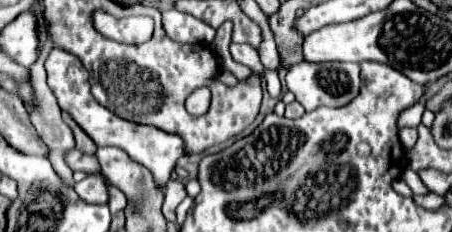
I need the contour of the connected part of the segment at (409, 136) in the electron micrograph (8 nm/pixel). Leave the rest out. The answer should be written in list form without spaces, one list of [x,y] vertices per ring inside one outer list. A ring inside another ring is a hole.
[[[411,127],[401,129],[401,131],[399,131],[399,139],[401,139],[401,143],[403,143],[403,147],[405,147],[407,151],[413,149],[413,145],[415,145],[415,141],[417,141],[417,129],[411,129]]]

